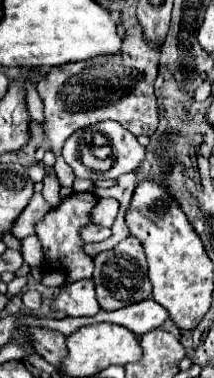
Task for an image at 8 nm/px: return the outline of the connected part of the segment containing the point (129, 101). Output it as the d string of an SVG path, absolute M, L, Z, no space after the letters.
M139 24L125 30L121 50L111 56L97 56L79 62L67 62L45 74L45 80L37 86L37 92L45 104L45 132L51 150L57 156L55 174L61 186L71 188L75 174L61 156L63 142L77 130L103 122L115 120L127 128L133 136L151 136L157 130L157 104L153 94L153 82L159 70L159 48L145 44L143 28Z

